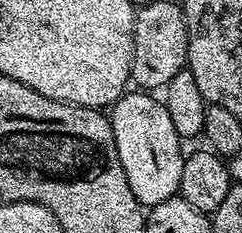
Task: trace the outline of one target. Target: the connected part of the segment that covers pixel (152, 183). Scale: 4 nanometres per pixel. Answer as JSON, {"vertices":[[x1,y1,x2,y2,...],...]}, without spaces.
{"vertices":[[125,92,116,101,110,110,110,121,130,192,134,192,141,206,151,208,162,204,162,200,179,195,186,154,180,151,182,140,170,121,170,112,166,112,163,101,148,92,135,93]]}

